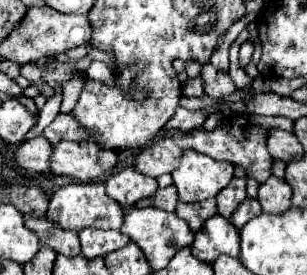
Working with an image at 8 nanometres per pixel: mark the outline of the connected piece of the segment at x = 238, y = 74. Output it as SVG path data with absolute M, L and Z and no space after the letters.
M244 29L233 42L229 50L230 67L228 72L238 89L250 87L253 83L253 79L250 78L250 76L248 76L248 74L246 74L246 72L239 66L238 60L240 46L242 42L248 39L248 37L249 33L247 29Z

